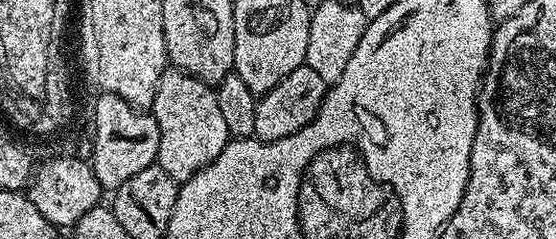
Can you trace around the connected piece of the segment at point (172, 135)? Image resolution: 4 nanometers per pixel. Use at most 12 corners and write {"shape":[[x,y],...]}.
{"shape":[[167,67],[156,166],[186,183],[231,138],[216,90]]}

